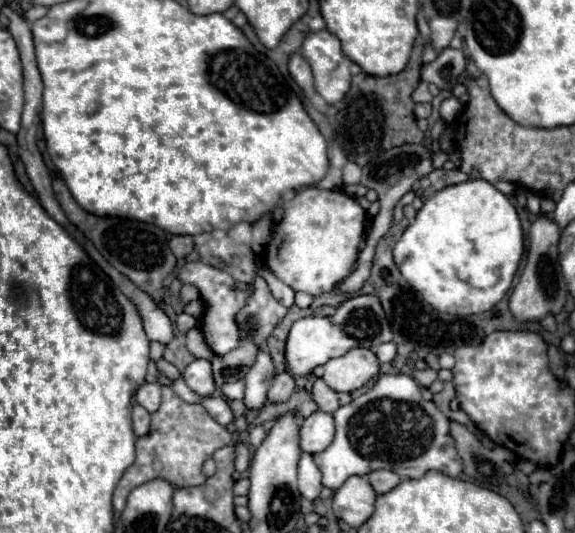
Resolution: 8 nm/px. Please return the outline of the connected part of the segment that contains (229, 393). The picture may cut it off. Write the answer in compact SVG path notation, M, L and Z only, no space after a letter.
M234 381L234 383L226 383L220 387L222 395L226 399L242 399L244 397L244 381Z

